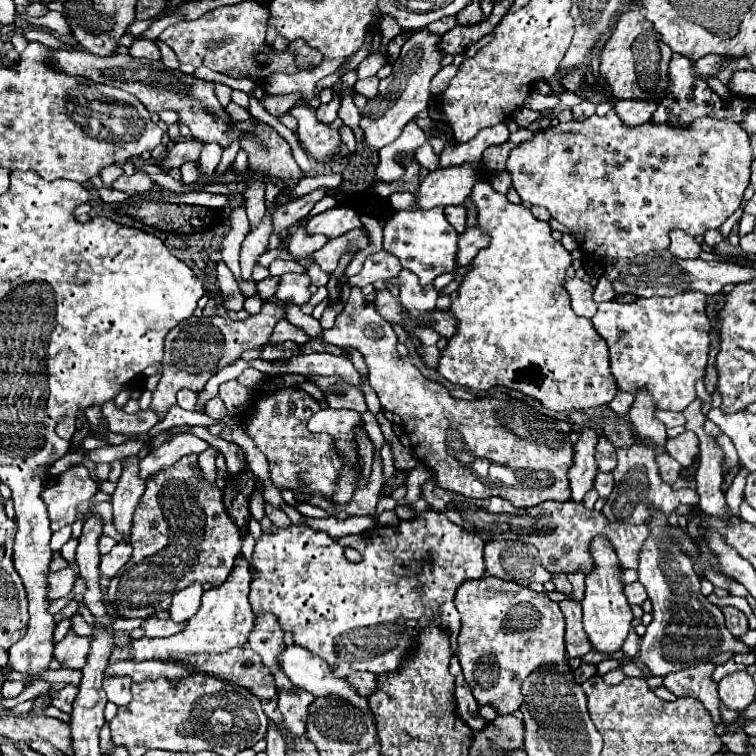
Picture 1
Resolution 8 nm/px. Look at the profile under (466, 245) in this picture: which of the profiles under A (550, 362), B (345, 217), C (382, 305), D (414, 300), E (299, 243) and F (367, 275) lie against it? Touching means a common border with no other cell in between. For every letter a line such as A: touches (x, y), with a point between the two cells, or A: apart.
A: touches (482, 246)
B: apart
C: apart
D: apart
E: apart
F: apart

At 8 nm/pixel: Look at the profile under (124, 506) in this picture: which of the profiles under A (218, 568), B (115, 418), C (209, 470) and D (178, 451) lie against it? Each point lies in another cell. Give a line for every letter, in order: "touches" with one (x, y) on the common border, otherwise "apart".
A: touches (134, 511)
B: apart
C: apart
D: touches (138, 472)

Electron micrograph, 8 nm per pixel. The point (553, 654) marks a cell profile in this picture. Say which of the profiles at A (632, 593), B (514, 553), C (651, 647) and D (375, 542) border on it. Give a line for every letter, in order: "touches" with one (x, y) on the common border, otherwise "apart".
A: apart
B: touches (507, 580)
C: apart
D: touches (457, 638)

